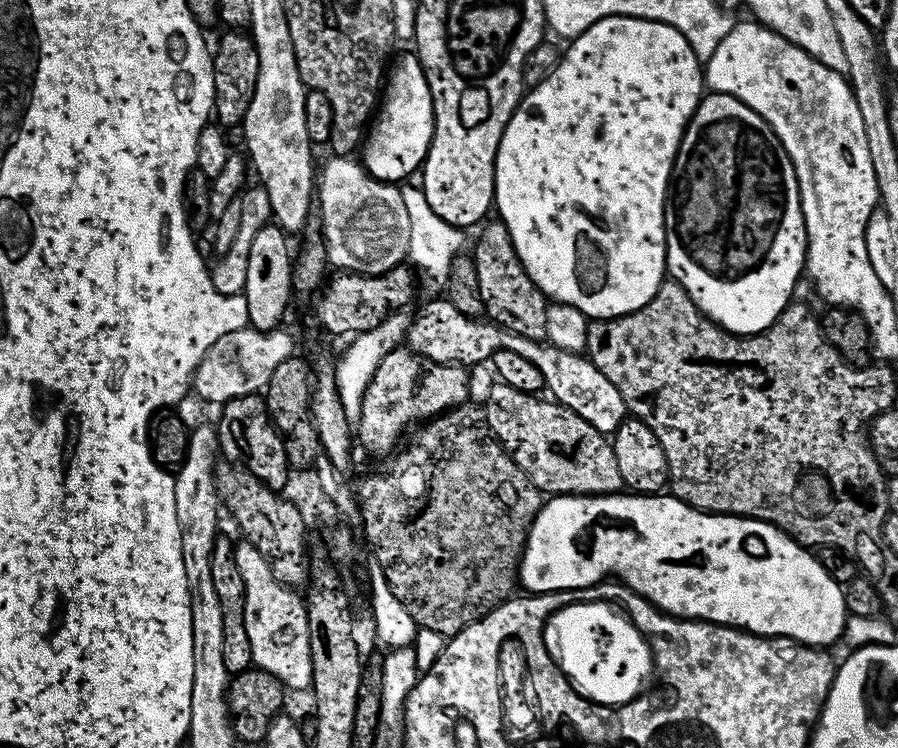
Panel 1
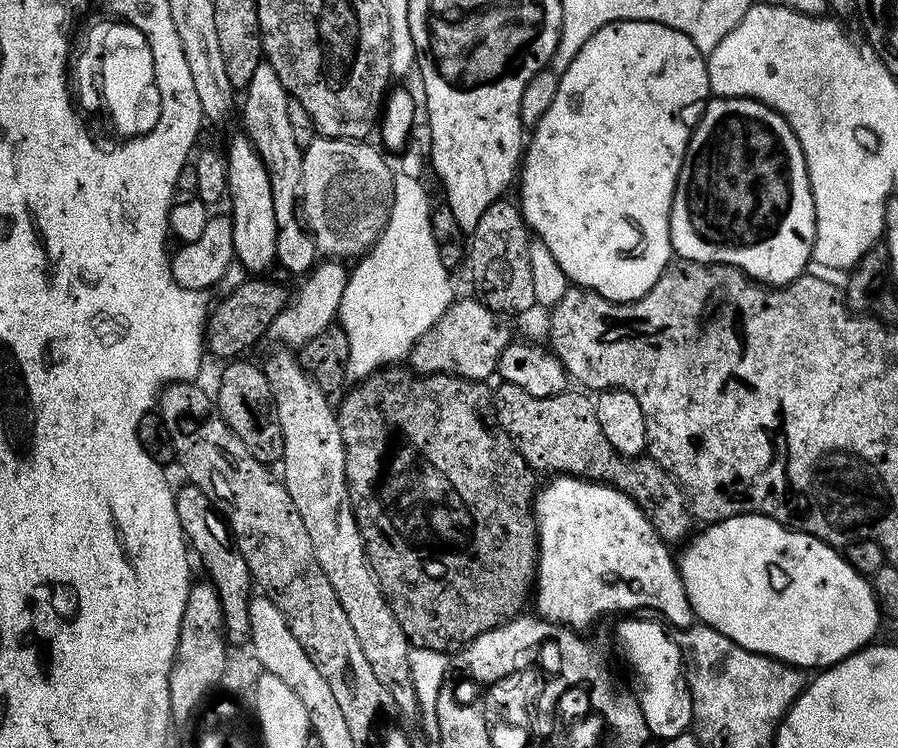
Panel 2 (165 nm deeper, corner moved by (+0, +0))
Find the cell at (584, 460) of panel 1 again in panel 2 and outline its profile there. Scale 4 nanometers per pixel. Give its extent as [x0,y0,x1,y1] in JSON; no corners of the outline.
[494,383,693,546]

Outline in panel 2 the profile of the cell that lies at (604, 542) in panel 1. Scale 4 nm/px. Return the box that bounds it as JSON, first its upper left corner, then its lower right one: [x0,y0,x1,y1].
[678,516,882,670]

